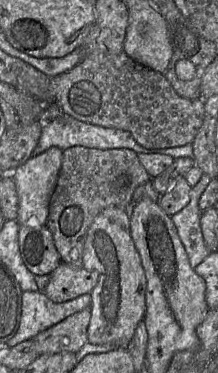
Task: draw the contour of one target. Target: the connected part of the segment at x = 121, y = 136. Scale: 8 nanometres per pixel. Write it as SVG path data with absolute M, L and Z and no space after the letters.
M62 112L55 119L43 123L41 136L33 151L33 155L41 154L52 146L59 147L62 150L73 146L83 146L96 149L127 148L132 149L137 154L163 154L172 156L174 159L179 157L190 157L194 159L193 148L191 144L172 148L148 149L141 146L128 131L83 122L70 115L64 115Z

